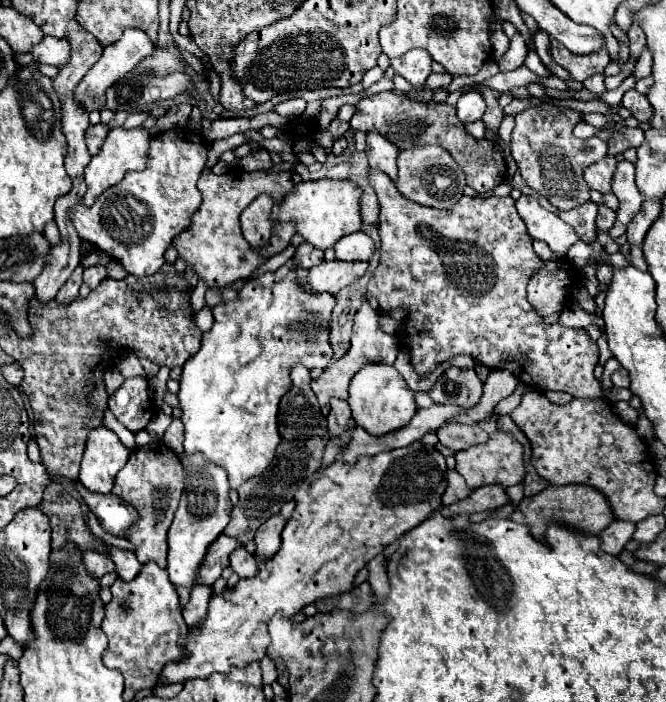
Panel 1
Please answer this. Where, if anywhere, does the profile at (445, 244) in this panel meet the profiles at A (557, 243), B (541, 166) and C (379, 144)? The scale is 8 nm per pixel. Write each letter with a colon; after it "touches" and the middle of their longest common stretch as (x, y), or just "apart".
A: touches (523, 221)
B: apart
C: touches (383, 173)

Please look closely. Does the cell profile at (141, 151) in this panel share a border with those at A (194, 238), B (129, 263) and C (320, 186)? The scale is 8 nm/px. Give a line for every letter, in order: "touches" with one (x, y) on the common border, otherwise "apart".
A: apart
B: touches (122, 178)
C: apart

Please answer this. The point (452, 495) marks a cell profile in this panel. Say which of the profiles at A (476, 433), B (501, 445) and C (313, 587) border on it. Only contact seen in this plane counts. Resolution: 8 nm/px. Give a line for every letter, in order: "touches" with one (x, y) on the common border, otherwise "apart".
A: apart
B: touches (464, 479)
C: touches (446, 487)

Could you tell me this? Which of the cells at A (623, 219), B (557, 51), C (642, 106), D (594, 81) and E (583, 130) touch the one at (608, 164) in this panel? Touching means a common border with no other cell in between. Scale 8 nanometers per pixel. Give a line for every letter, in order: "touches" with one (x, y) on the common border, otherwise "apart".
A: touches (612, 176)
B: apart
C: apart
D: apart
E: apart

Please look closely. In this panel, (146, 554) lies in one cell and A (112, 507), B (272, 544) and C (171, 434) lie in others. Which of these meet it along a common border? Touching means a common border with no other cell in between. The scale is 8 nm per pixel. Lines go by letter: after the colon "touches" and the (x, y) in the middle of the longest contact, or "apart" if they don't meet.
A: touches (128, 505)
B: apart
C: touches (170, 448)

